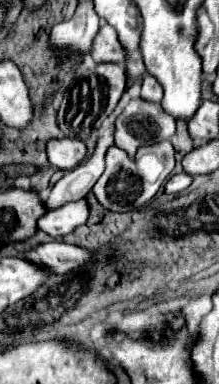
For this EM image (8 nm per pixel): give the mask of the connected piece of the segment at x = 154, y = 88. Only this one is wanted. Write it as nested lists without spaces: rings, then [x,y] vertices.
[[[147,75],[147,79],[143,79],[143,83],[141,83],[141,97],[147,99],[147,101],[161,101],[163,87],[157,83],[157,79],[153,75]]]

